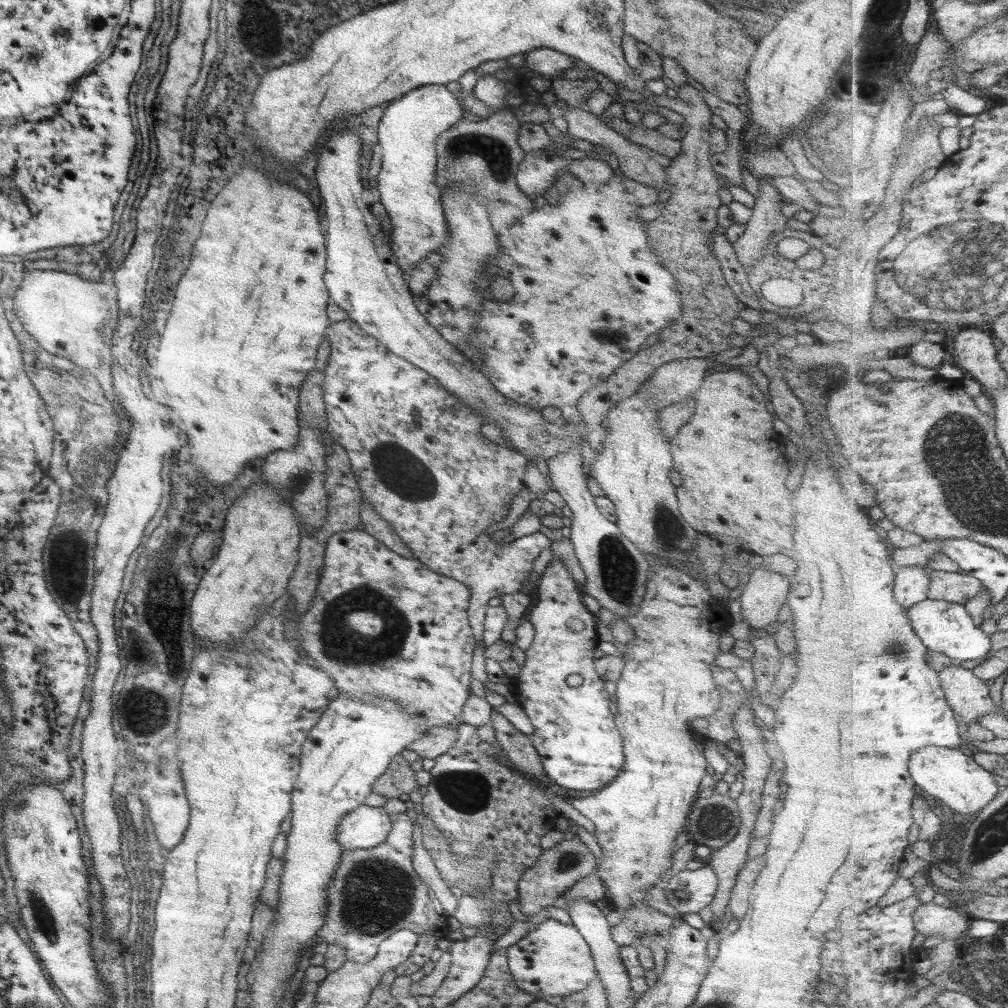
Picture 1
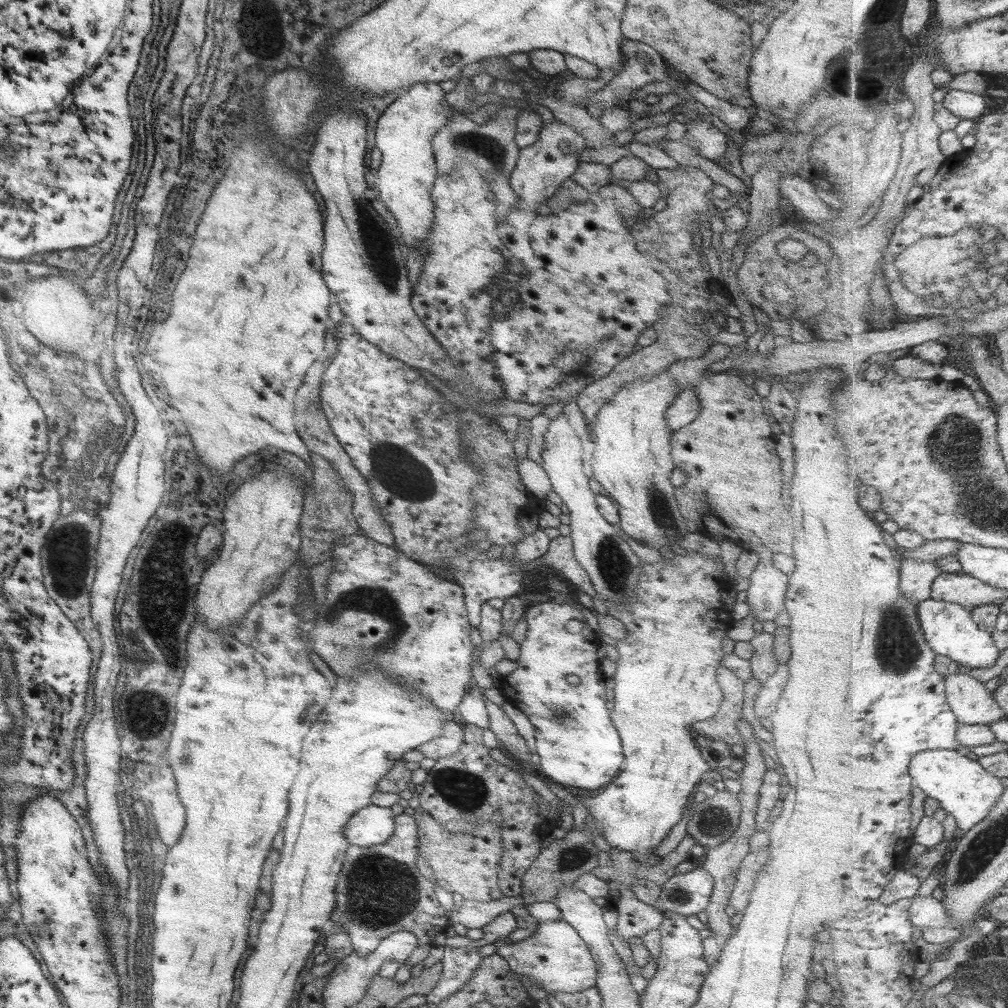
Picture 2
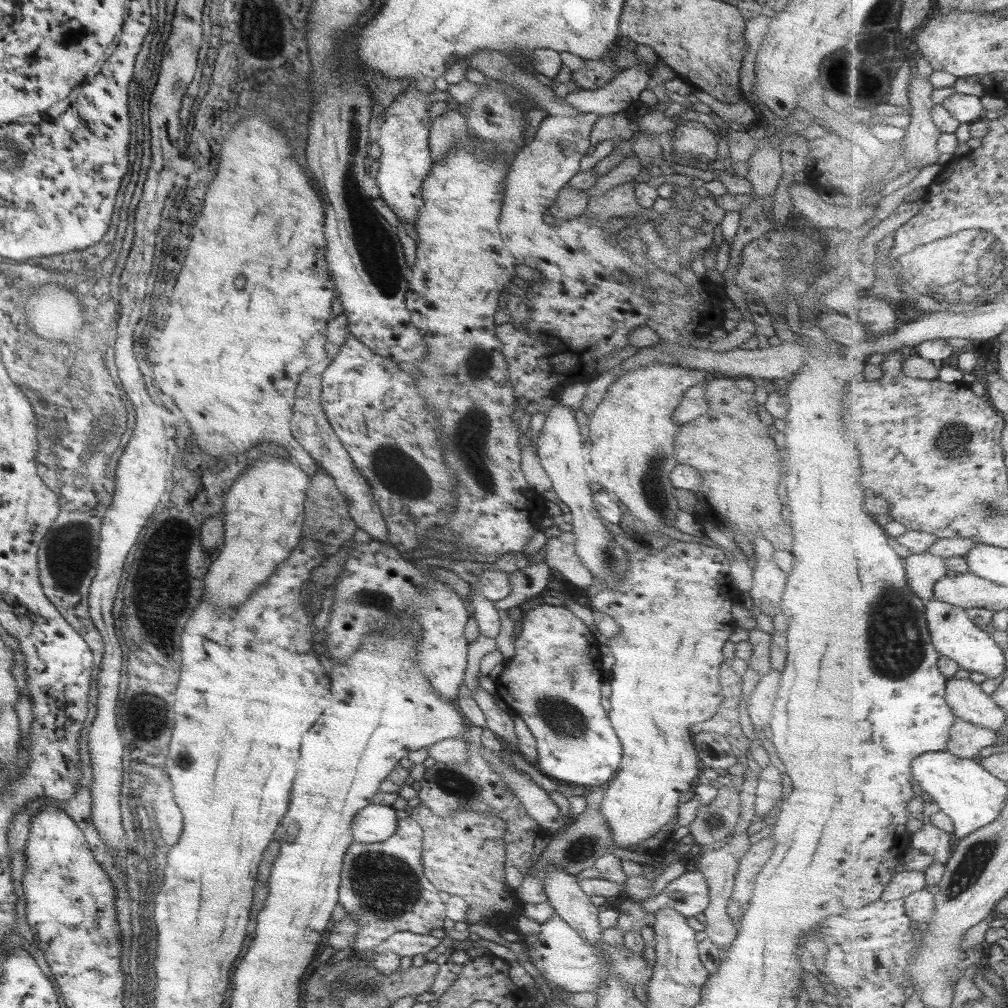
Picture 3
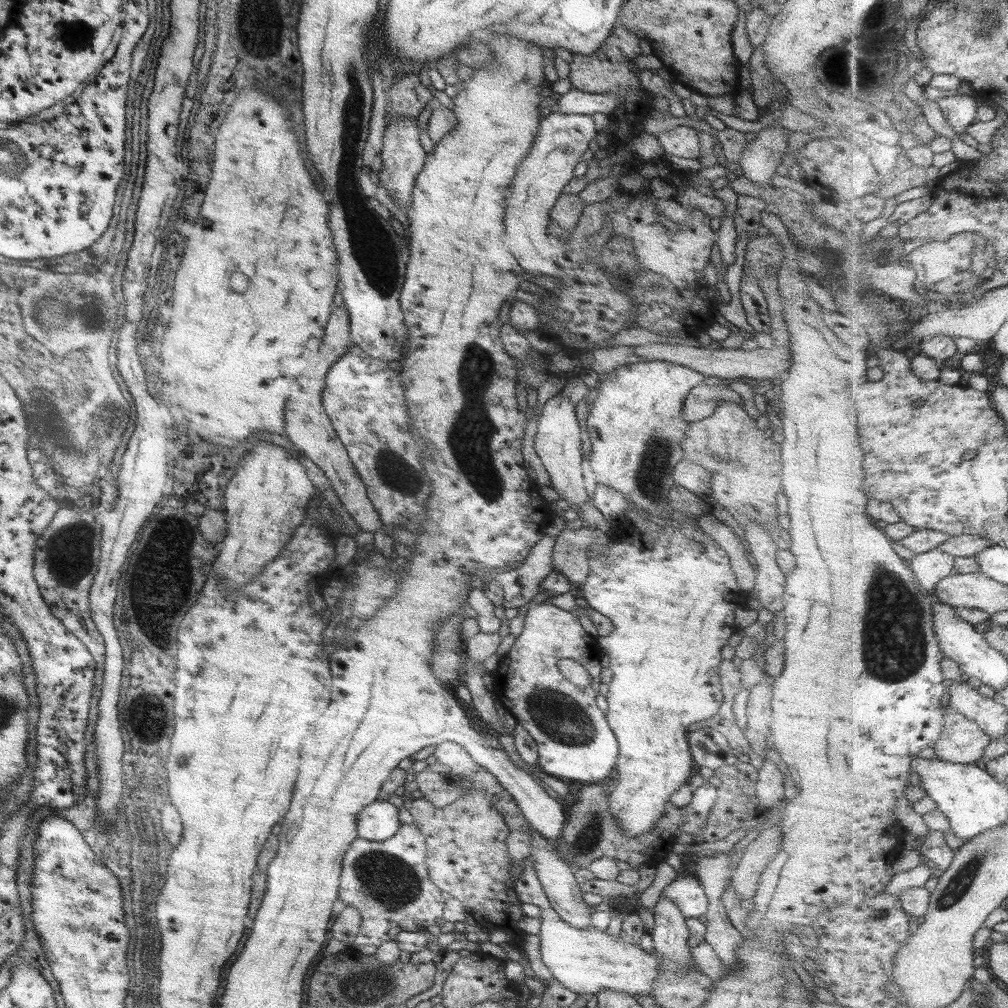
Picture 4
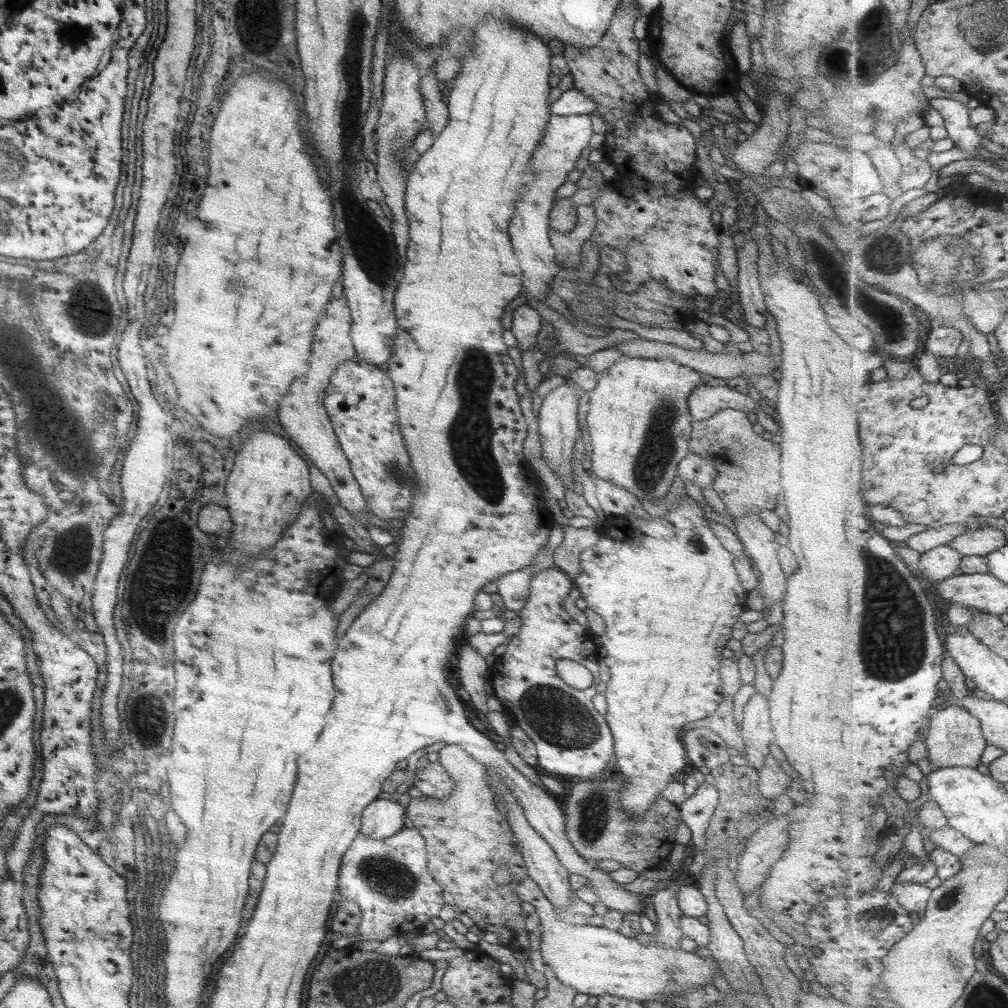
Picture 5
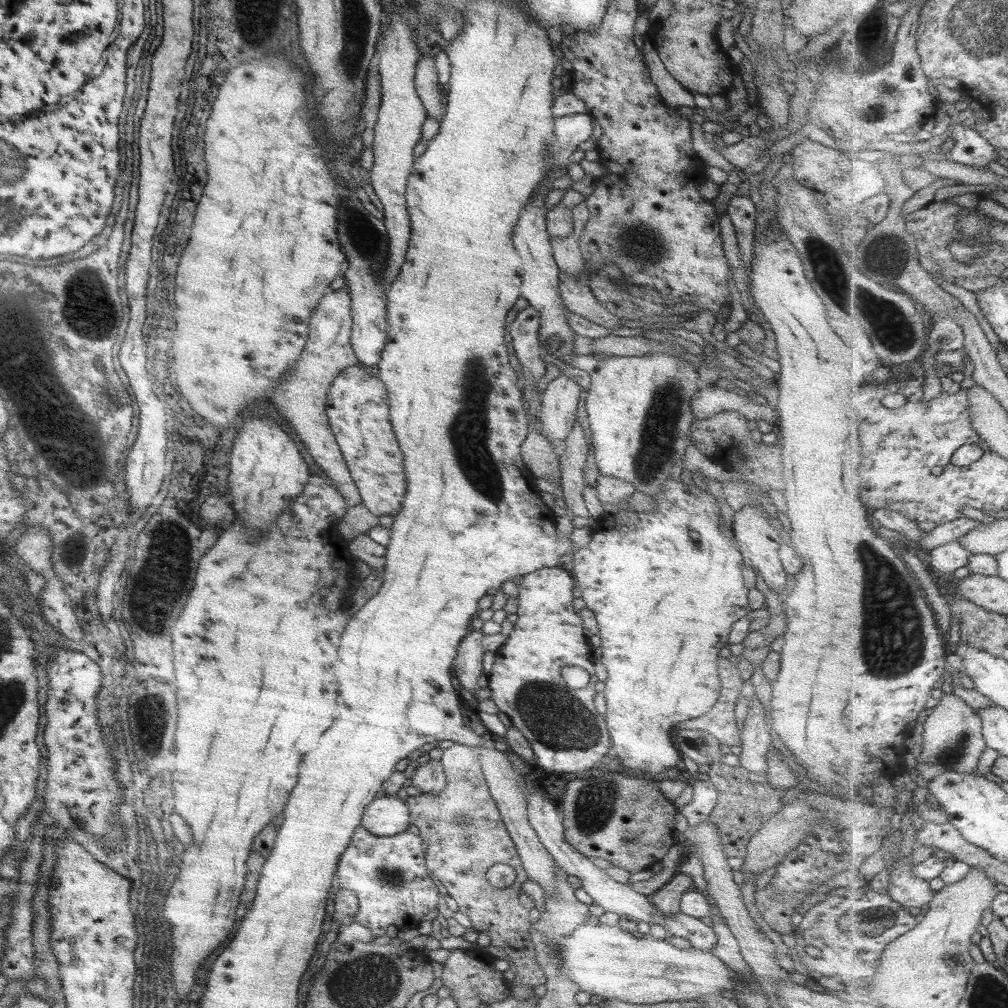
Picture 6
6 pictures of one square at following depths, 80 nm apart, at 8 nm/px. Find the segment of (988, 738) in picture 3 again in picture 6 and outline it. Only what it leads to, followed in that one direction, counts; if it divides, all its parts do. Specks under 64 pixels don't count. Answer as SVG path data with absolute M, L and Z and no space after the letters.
M948 688L932 705L932 713L923 724L922 750L915 759L915 768L919 771L919 776L931 782L949 770L961 774L979 771L981 758L988 748L982 734L982 718L979 713Z

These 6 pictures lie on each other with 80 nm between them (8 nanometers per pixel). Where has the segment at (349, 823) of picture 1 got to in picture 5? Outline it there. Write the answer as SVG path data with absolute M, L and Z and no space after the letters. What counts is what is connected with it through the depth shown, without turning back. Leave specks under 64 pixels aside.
M376 798L361 811L359 832L367 838L389 838L404 827L403 818L404 808L396 800Z

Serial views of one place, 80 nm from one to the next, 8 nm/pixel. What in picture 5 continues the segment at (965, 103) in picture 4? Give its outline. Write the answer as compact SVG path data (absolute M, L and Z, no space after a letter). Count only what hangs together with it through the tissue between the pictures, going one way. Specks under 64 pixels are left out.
M936 97L930 103L944 116L945 127L948 136L956 142L956 147L947 152L934 152L930 150L926 161L930 165L931 174L922 189L926 193L936 191L938 170L955 162L970 158L971 154L977 153L977 146L981 144L981 136L971 124L969 106L959 102L959 100L944 97Z

